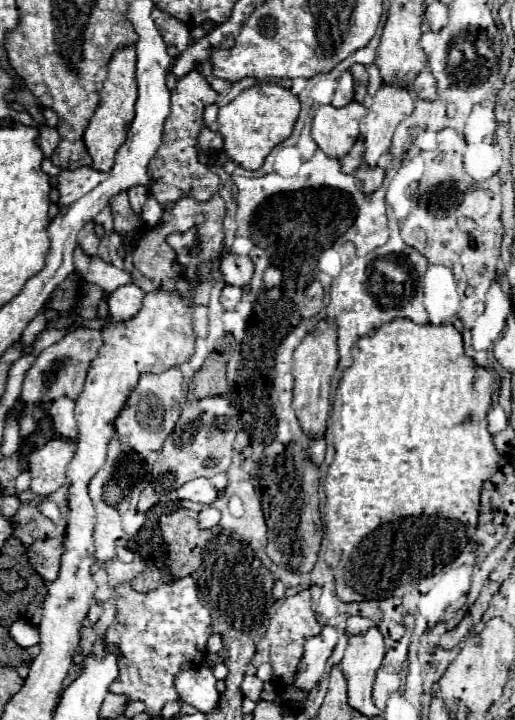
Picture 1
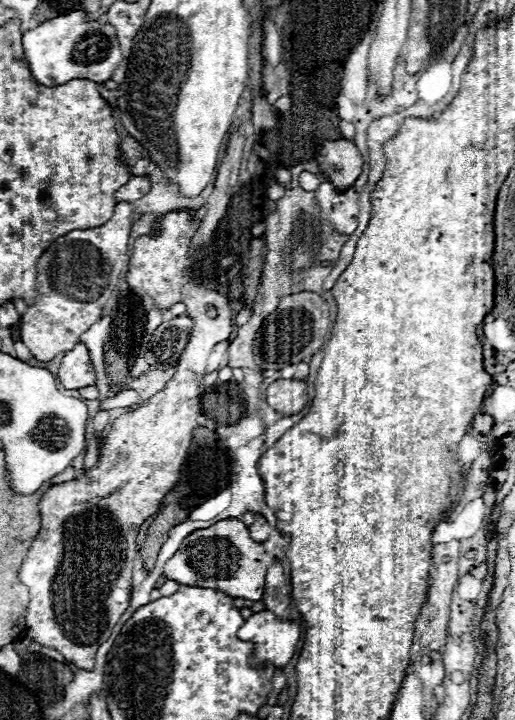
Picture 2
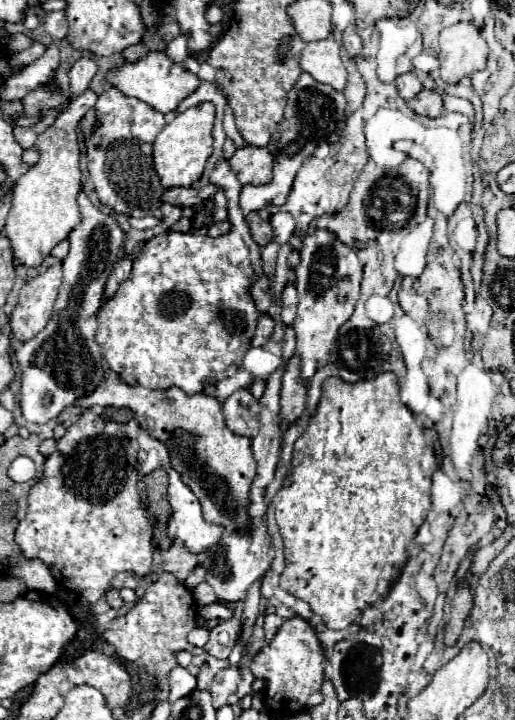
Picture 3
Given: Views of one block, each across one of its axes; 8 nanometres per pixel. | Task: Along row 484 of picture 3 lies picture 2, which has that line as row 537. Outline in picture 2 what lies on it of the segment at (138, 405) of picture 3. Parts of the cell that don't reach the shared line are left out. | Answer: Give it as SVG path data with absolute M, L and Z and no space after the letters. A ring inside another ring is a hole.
M220 520L210 528L202 528L192 532L182 548L166 562L164 566L164 576L168 580L176 580L180 584L196 584L200 588L216 588L232 598L242 598L242 600L252 600L258 602L264 592L264 578L266 570L274 564L274 558L270 558L260 542L254 542L248 534L248 526L240 520Z

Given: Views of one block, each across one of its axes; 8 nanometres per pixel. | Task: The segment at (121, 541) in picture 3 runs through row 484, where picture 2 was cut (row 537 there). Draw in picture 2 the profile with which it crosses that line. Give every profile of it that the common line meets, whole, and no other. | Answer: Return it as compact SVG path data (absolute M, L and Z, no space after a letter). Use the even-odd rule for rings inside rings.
M194 270L184 274L184 306L186 316L192 318L190 338L180 356L178 370L164 392L142 400L130 412L120 414L106 436L102 436L102 450L96 466L82 472L78 478L64 484L50 486L40 498L42 528L34 536L26 560L20 568L20 582L30 590L30 604L26 608L26 634L40 646L58 650L68 662L82 670L94 670L94 656L102 642L108 640L122 612L130 604L130 584L136 554L136 536L146 518L160 510L162 498L180 482L180 472L188 456L192 432L200 426L200 380L212 348L230 338L232 308L228 298L220 294L212 282Z

